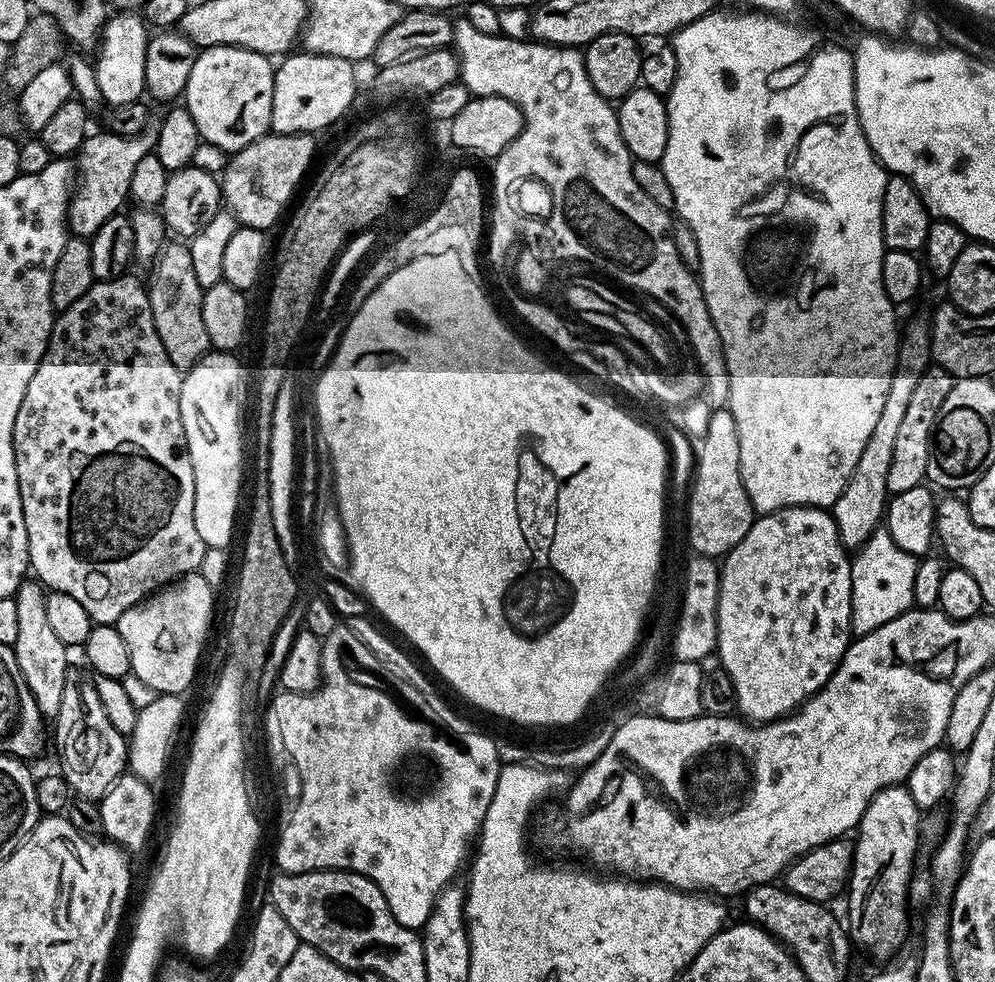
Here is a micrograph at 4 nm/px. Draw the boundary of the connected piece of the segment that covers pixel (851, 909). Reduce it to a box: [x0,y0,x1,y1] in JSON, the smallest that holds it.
[846,783,922,962]

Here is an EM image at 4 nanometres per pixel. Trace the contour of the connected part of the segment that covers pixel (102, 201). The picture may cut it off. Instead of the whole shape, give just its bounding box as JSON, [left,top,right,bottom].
[67,130,156,238]

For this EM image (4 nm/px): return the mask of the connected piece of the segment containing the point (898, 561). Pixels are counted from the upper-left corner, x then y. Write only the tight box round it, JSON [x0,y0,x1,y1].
[851,530,917,636]

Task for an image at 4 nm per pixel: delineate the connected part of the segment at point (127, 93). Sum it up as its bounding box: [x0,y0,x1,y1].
[94,10,149,108]

